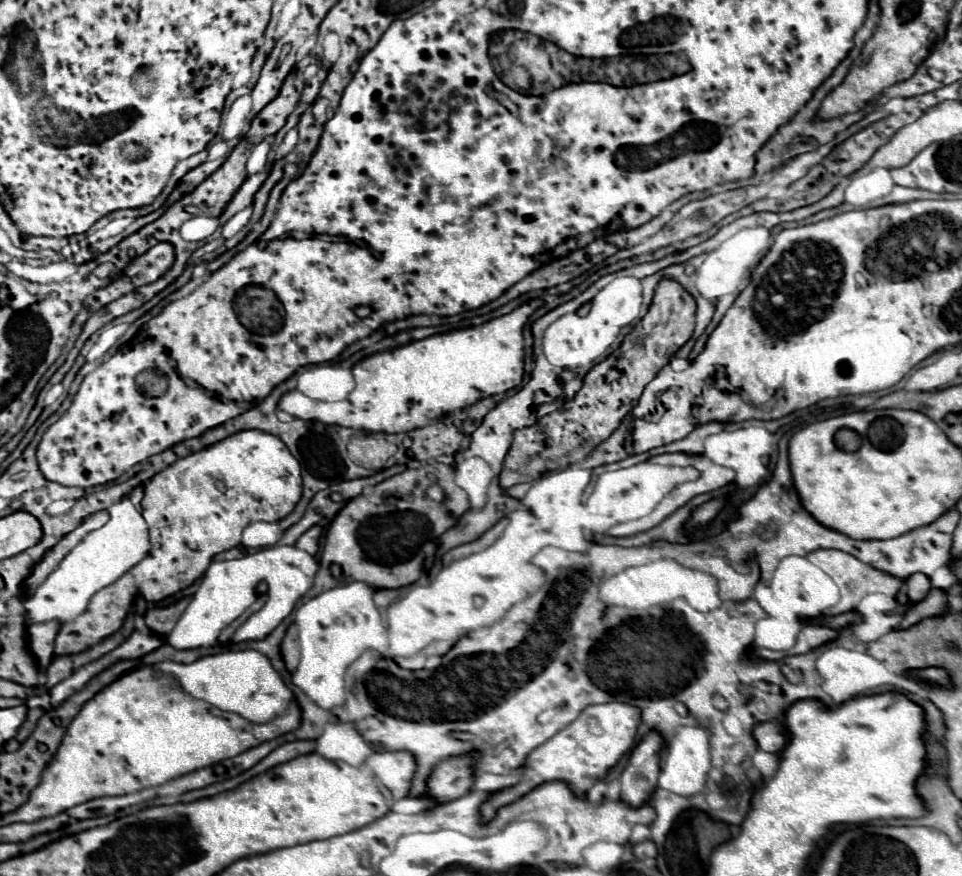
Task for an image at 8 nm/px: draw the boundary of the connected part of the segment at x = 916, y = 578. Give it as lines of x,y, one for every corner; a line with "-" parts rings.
923,573
911,575
905,581
905,585
907,585
907,597
911,599
911,603
919,603
931,589
931,583
929,583
929,579

